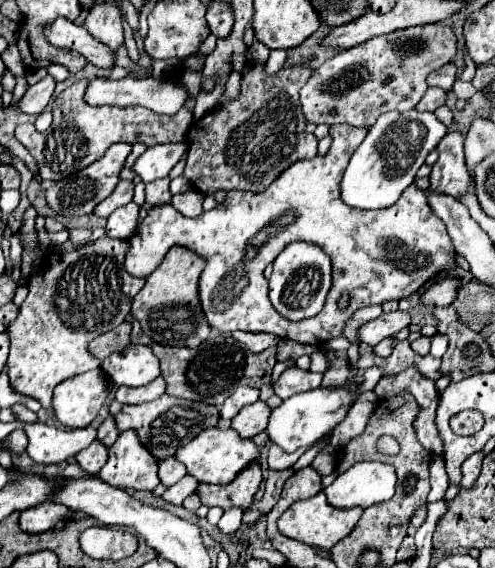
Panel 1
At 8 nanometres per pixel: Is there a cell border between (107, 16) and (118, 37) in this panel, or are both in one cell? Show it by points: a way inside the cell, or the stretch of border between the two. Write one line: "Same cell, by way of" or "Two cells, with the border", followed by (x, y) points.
Same cell, by way of (108, 27)

